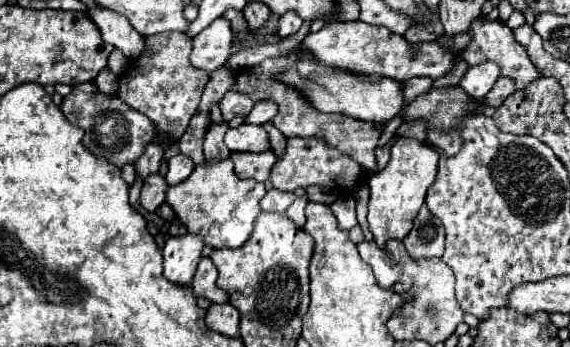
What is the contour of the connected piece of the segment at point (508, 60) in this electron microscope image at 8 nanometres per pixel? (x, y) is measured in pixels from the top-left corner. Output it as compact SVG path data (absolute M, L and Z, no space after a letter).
M478 16L470 28L468 28L470 44L460 52L460 56L470 64L480 64L484 60L492 60L496 64L500 64L502 68L502 76L508 76L516 82L516 90L522 90L526 84L530 84L532 80L540 78L540 72L536 72L536 66L528 60L528 54L524 52L524 48L518 44L518 40L514 38L512 30L508 28L508 24L500 22L500 20L486 20L484 16Z

